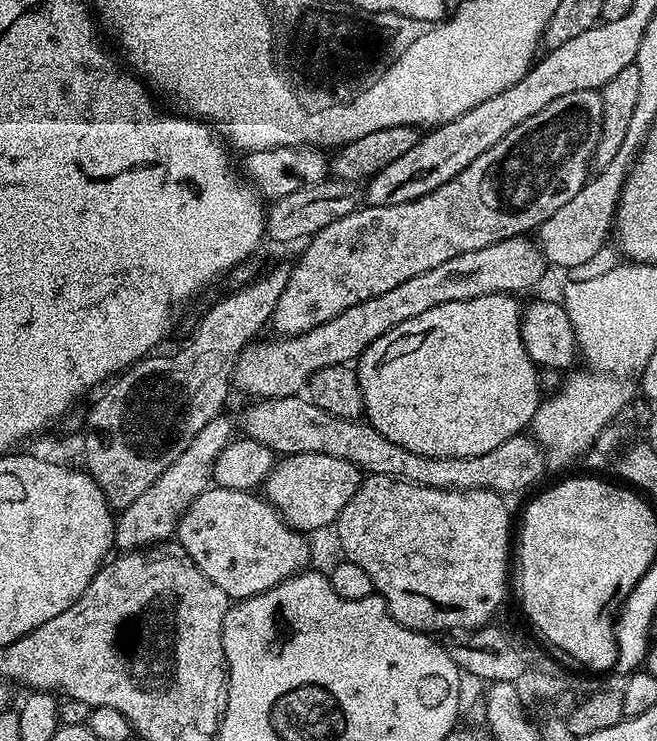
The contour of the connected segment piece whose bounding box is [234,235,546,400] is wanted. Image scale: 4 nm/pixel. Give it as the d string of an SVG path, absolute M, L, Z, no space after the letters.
M527 235L511 236L502 242L482 246L482 250L458 254L458 258L450 258L450 262L434 266L434 270L426 270L426 274L409 278L402 282L402 286L394 286L394 290L386 290L386 294L378 298L370 298L366 302L358 302L358 306L350 306L350 310L342 310L342 314L330 318L330 322L322 326L314 326L314 330L309 332L272 340L260 338L247 344L236 363L235 387L249 392L252 398L262 400L294 396L318 370L359 361L360 355L374 341L382 338L382 334L425 310L442 306L442 302L458 302L499 292L521 294L527 288L534 287L543 278L546 269L539 243L528 239L532 238Z

